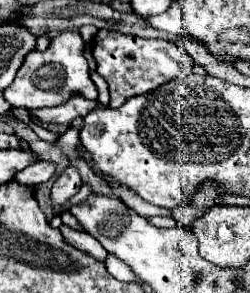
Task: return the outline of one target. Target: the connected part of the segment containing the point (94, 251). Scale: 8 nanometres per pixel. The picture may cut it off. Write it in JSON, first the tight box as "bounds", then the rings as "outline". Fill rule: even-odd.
{"bounds":[60,224,108,262],"outline":[[[64,224],[60,226],[60,232],[62,232],[66,244],[70,244],[70,246],[74,246],[74,248],[78,248],[78,250],[90,254],[90,256],[94,256],[98,262],[106,262],[108,252],[106,252],[106,250],[102,248],[102,244],[100,244],[98,240],[94,240],[90,234],[70,230],[70,228],[64,226]]]}

